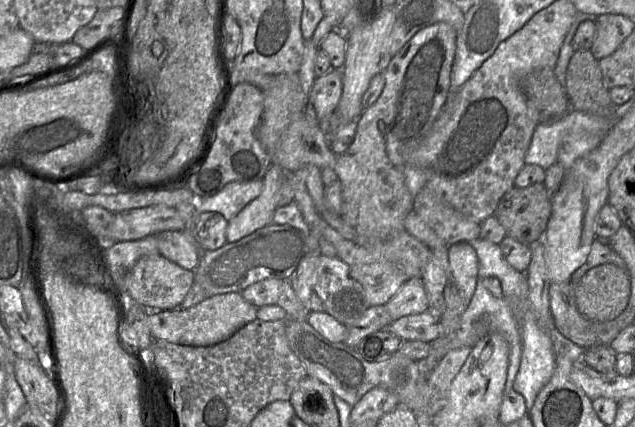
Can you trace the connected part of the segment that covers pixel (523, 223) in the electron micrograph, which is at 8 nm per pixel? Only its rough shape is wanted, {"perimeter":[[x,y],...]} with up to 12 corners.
{"perimeter":[[544,184],[513,187],[495,215],[527,245],[544,234],[551,195]]}

